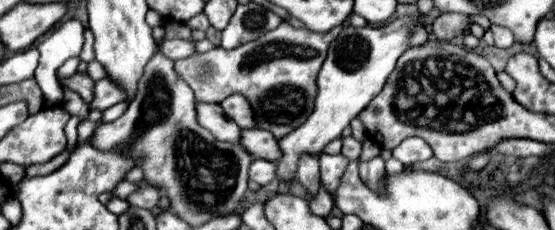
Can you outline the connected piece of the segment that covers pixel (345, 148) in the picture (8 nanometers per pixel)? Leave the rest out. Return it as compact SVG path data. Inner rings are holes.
M354 136L342 138L342 154L344 154L348 160L356 160L356 158L360 156L360 150L362 150L362 144L360 144Z

